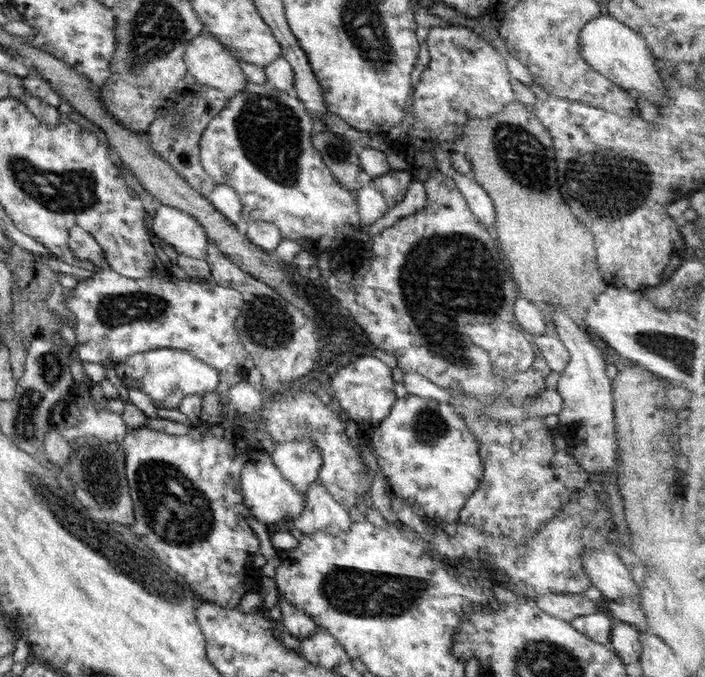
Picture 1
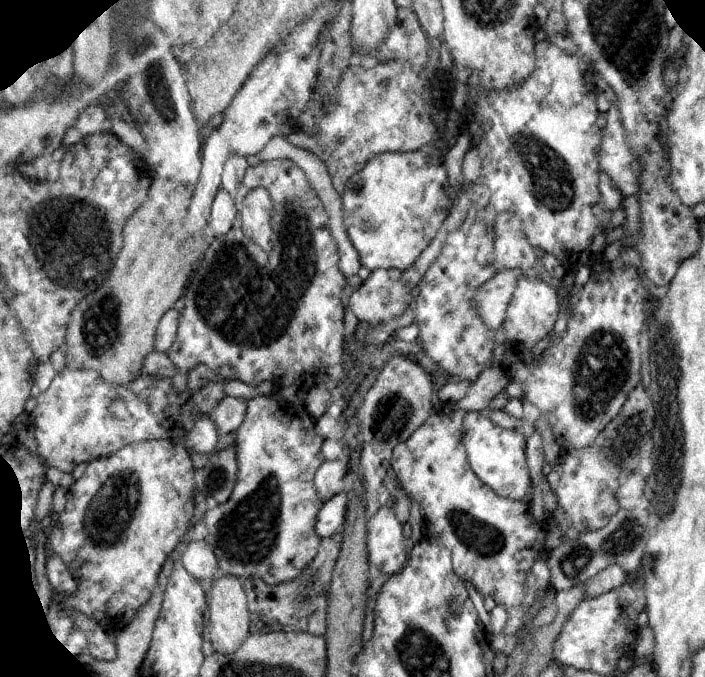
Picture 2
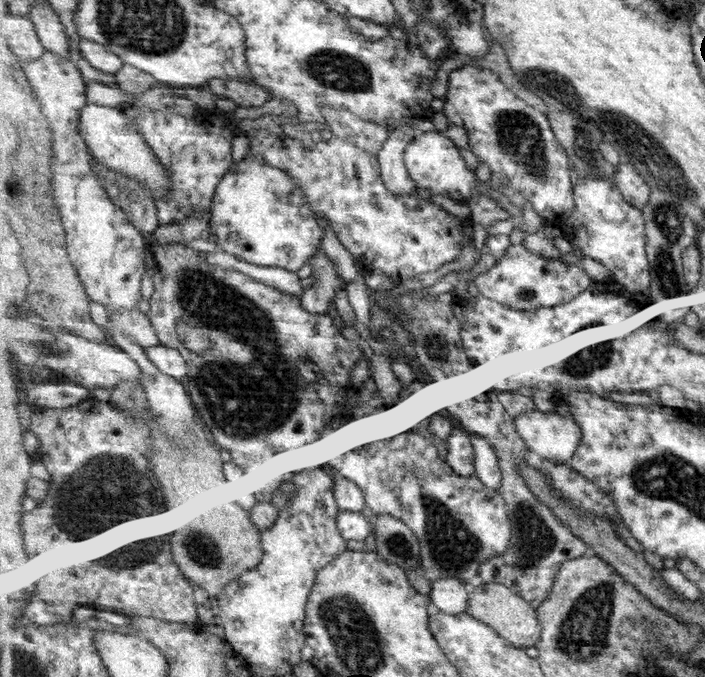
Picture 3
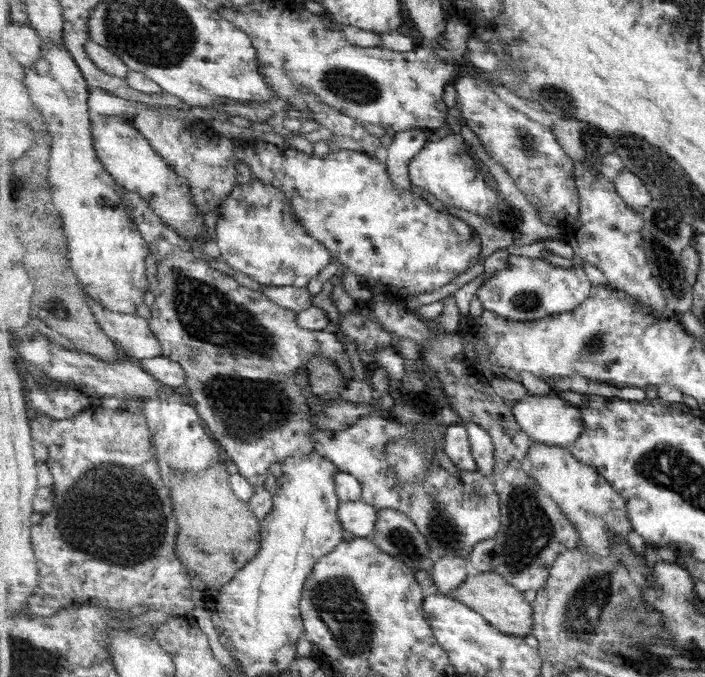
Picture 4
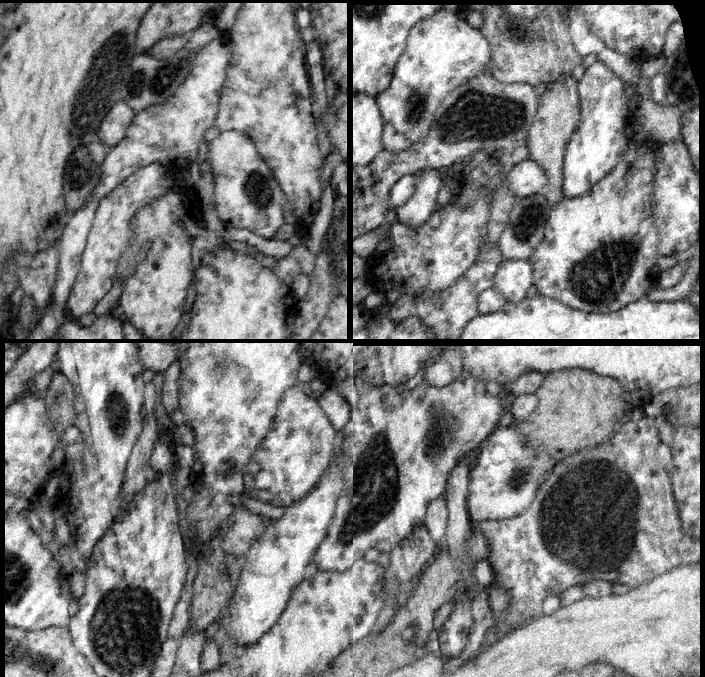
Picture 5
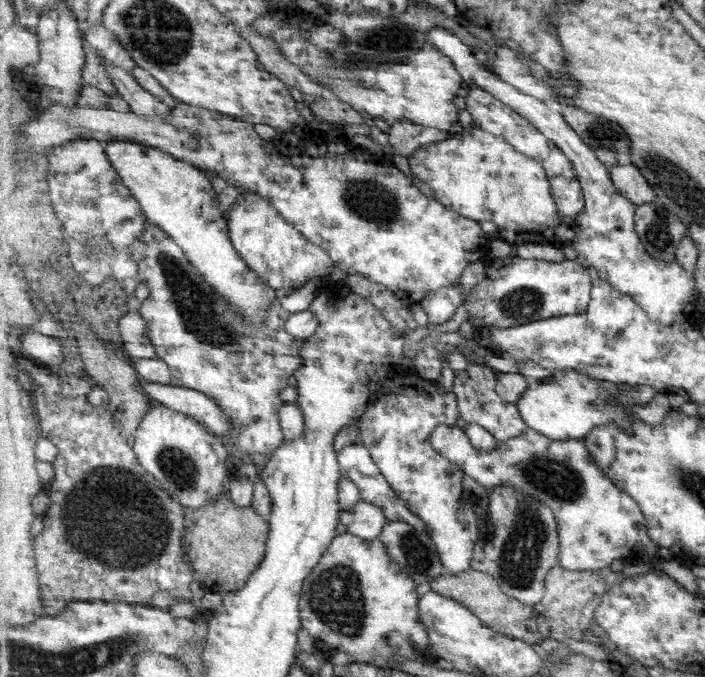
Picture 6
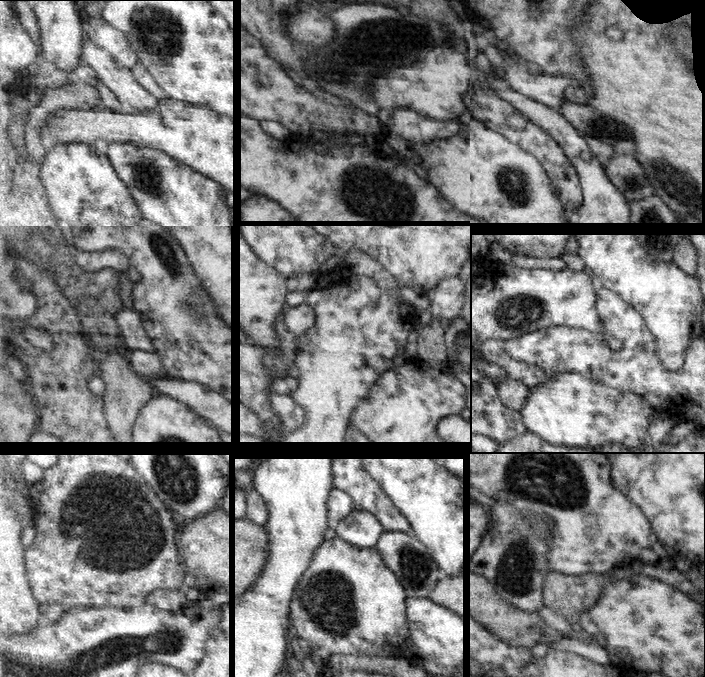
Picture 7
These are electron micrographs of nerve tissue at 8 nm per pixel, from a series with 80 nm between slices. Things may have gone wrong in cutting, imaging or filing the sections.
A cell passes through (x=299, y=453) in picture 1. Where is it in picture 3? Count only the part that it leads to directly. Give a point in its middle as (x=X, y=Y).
(x=395, y=174)

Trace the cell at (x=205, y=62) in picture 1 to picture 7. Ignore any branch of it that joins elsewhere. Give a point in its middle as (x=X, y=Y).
(x=476, y=593)

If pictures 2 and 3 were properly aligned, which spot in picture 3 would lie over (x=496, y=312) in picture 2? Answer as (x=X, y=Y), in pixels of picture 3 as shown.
(x=409, y=193)

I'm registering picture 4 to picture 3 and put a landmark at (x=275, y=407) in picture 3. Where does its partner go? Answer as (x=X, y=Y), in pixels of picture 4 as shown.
(x=279, y=417)

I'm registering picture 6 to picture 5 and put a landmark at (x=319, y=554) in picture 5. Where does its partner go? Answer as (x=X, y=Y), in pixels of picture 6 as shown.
(x=163, y=237)

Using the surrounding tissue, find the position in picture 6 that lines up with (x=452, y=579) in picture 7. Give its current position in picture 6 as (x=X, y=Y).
(x=460, y=572)

